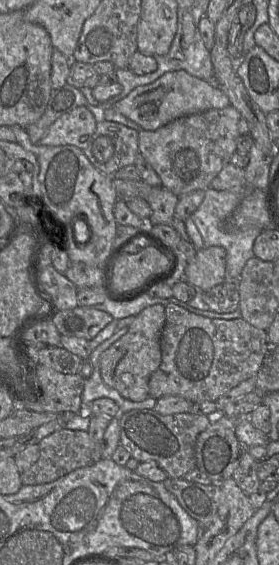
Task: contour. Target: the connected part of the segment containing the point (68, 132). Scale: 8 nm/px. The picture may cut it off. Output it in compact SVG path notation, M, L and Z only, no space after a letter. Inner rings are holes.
M85 106L77 107L59 117L48 129L39 145L55 147L72 145L85 149L96 130L97 120Z

